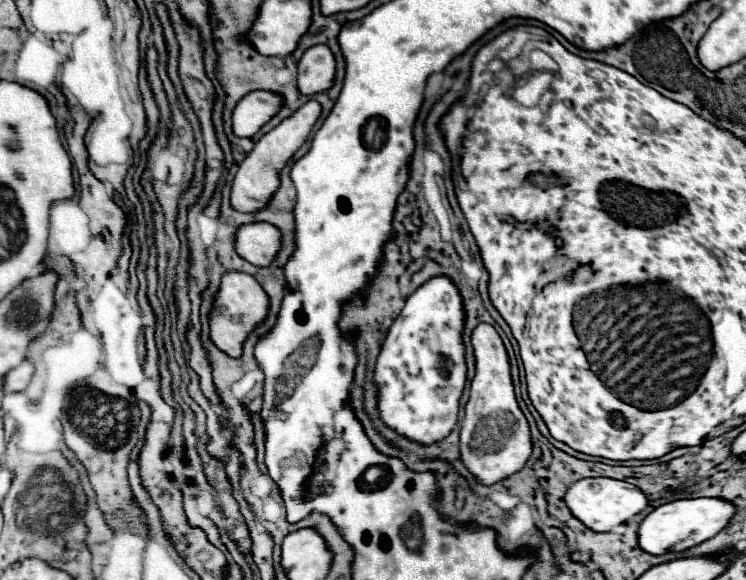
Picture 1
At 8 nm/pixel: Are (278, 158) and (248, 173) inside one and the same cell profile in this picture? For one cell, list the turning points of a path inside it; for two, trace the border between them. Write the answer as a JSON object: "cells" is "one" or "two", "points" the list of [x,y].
{"cells":"one","points":[[263,161]]}

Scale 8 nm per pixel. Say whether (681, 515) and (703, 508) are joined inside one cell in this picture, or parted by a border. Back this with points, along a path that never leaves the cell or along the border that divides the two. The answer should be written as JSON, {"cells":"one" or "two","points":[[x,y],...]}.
{"cells":"one","points":[[692,508]]}

